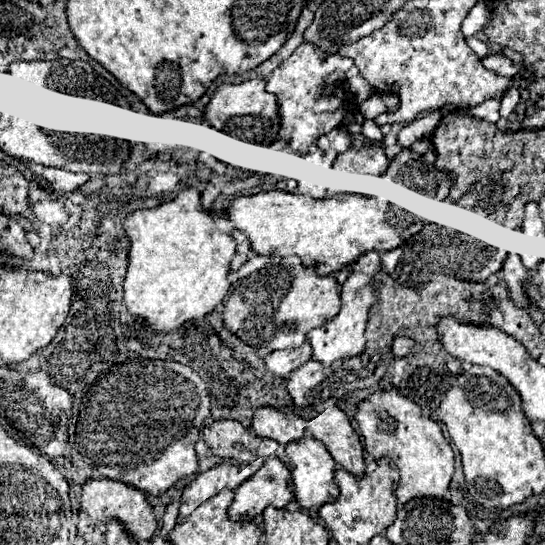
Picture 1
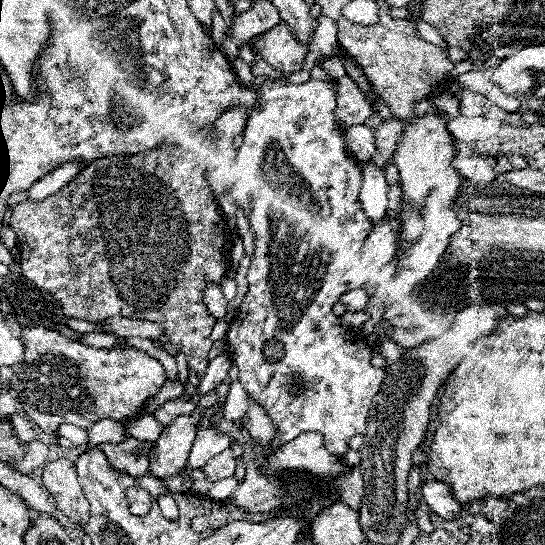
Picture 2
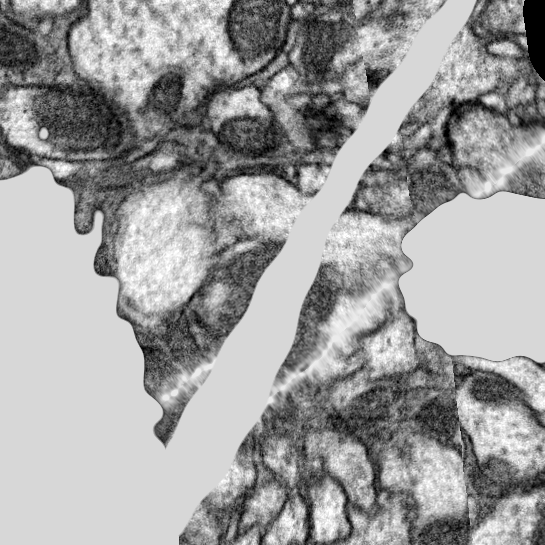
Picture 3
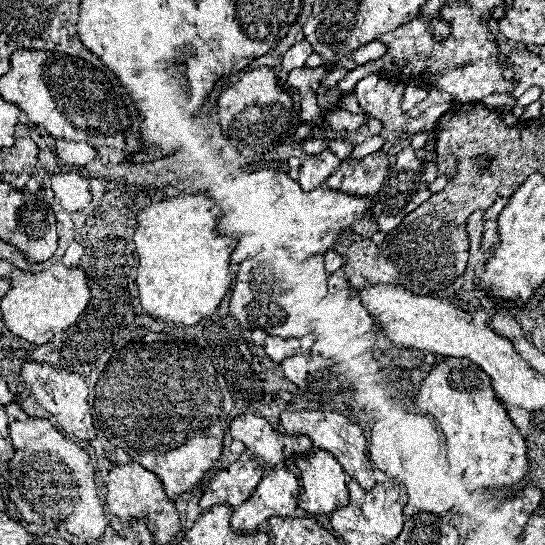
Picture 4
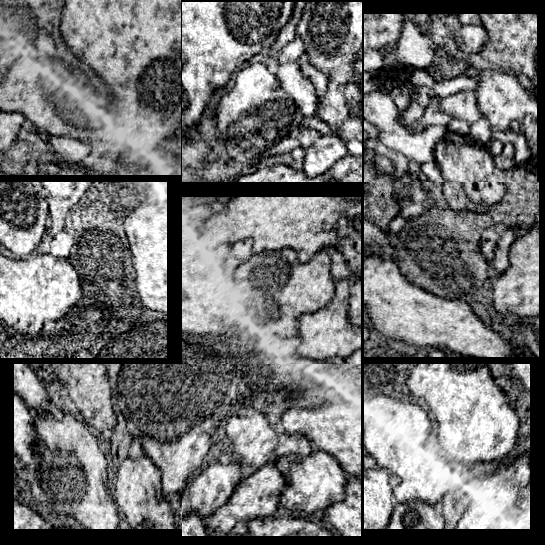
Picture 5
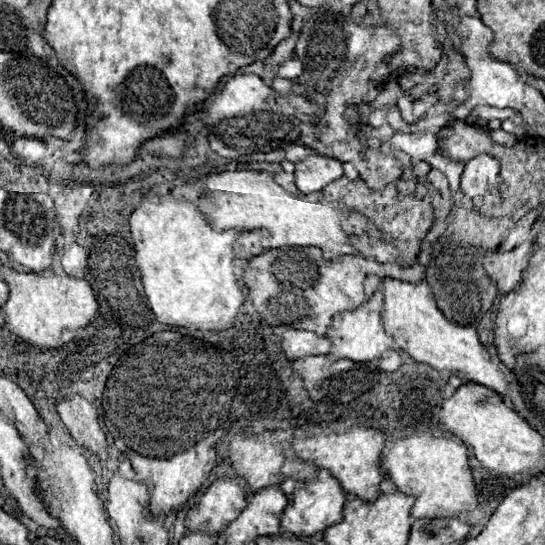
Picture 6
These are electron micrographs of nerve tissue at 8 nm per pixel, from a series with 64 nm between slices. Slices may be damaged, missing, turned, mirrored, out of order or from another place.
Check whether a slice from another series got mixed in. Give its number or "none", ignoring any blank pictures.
2

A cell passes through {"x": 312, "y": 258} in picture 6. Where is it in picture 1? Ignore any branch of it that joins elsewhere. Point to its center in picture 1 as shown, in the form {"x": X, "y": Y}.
{"x": 274, "y": 303}

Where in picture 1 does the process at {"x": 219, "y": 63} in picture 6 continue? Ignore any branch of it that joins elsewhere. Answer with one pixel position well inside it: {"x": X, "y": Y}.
{"x": 162, "y": 16}

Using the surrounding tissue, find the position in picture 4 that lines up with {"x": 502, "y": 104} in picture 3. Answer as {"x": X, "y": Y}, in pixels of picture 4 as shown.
{"x": 505, "y": 105}

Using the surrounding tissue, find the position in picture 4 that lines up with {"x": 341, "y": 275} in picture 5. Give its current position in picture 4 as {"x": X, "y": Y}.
{"x": 332, "y": 272}

